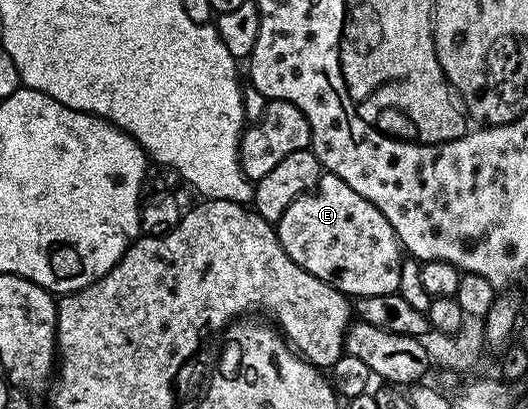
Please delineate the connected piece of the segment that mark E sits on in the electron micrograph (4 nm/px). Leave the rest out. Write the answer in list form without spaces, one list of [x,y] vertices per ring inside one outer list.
[[[322,173],[315,189],[295,199],[275,223],[275,229],[287,256],[291,256],[299,268],[311,272],[311,276],[319,276],[319,280],[341,290],[350,299],[398,293],[403,250],[397,241],[397,233],[375,204],[359,196],[359,192],[339,180],[339,176]]]

